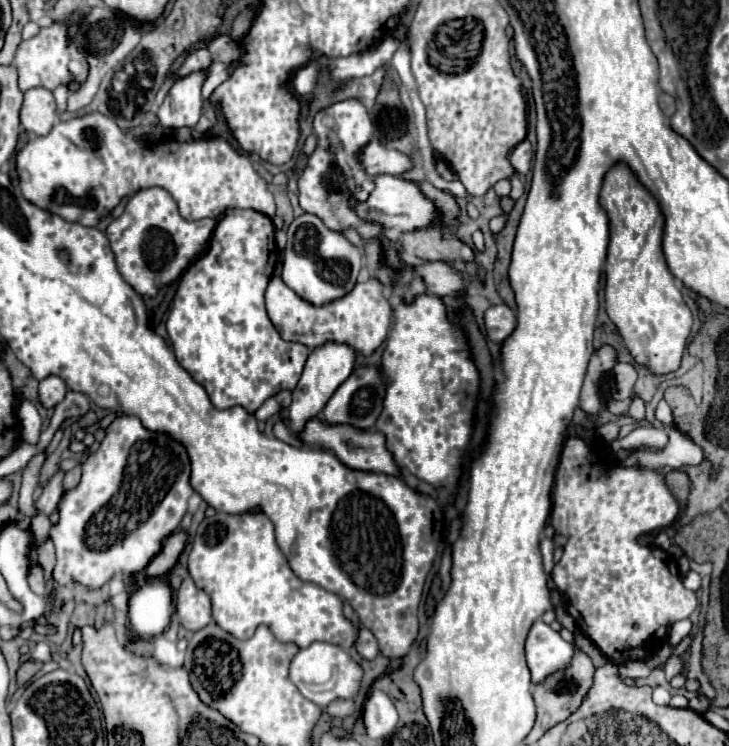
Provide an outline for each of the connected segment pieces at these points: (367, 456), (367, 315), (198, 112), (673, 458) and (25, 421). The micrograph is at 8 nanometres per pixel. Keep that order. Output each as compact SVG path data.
M312 419L308 421L304 433L300 435L302 443L308 445L308 447L326 447L326 449L332 449L334 455L350 465L352 469L362 469L362 471L378 471L378 473L390 473L390 475L398 475L398 467L394 465L392 457L390 457L390 451L386 449L384 445L384 437L382 433L374 431L374 429L368 429L368 431L362 431L362 429L354 429L350 425L330 425L330 429L322 429L322 421L318 419Z
M272 277L266 289L266 311L284 341L302 343L310 351L328 341L334 341L334 343L350 345L354 351L358 351L364 357L372 355L372 351L384 343L388 333L386 327L390 329L392 323L392 305L378 279L356 283L356 287L344 297L318 307L304 301L296 291L286 287L280 281L280 277Z
M206 69L192 71L186 77L178 79L164 103L158 107L158 119L162 127L194 127L202 117L202 85L206 81Z
M678 429L669 431L669 441L661 451L636 451L626 461L620 461L620 465L642 465L652 469L680 469L684 465L700 465L704 461L704 451L700 445L696 445L688 435L684 435Z
M22 401L20 409L18 409L18 417L22 423L22 439L26 443L36 443L42 431L42 419L36 411L36 407L30 401Z

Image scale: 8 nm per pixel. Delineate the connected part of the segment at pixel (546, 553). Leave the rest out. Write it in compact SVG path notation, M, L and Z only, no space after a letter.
M547 537L543 538L540 541L539 547L543 558L542 560L545 573L547 574L548 577L550 577L554 567L553 554L555 546L553 538L547 538Z

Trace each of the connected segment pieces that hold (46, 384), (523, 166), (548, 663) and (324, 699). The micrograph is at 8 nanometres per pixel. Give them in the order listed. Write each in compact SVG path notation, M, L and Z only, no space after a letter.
M50 375L50 377L46 377L46 379L40 381L40 389L38 391L40 391L42 405L46 409L50 409L50 407L56 407L64 399L68 387L66 387L66 383L60 377Z
M524 139L510 155L510 161L512 161L512 167L516 169L516 173L522 173L526 175L530 165L532 165L532 145L528 139Z
M542 619L532 625L526 639L526 662L534 683L544 681L558 669L564 669L574 653L576 649Z
M312 643L306 649L300 649L290 663L290 681L298 687L298 691L326 709L336 699L354 699L360 691L364 677L364 669L338 645L332 643Z

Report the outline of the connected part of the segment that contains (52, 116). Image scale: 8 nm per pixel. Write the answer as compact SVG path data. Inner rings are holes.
M30 89L24 93L24 105L20 109L20 123L26 129L26 133L42 137L50 133L56 119L58 119L56 103L48 89Z

